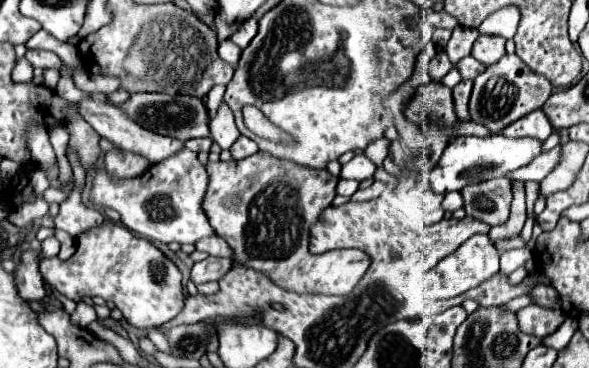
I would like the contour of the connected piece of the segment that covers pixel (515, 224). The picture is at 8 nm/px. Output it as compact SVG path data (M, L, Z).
M515 183L515 197L511 203L511 215L509 221L505 221L505 225L497 225L491 229L489 237L491 239L507 239L507 237L515 237L521 233L523 225L525 225L527 213L525 213L525 191L523 191L523 183Z

